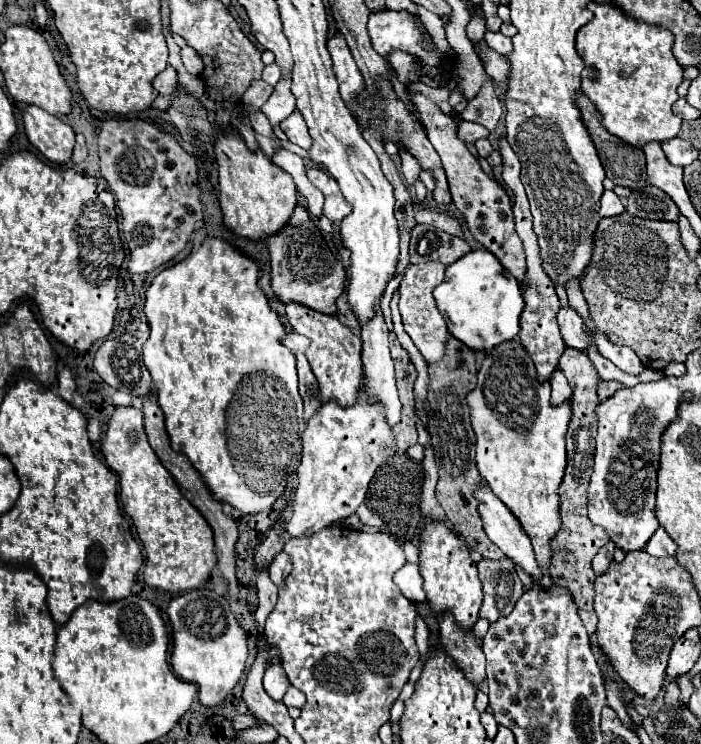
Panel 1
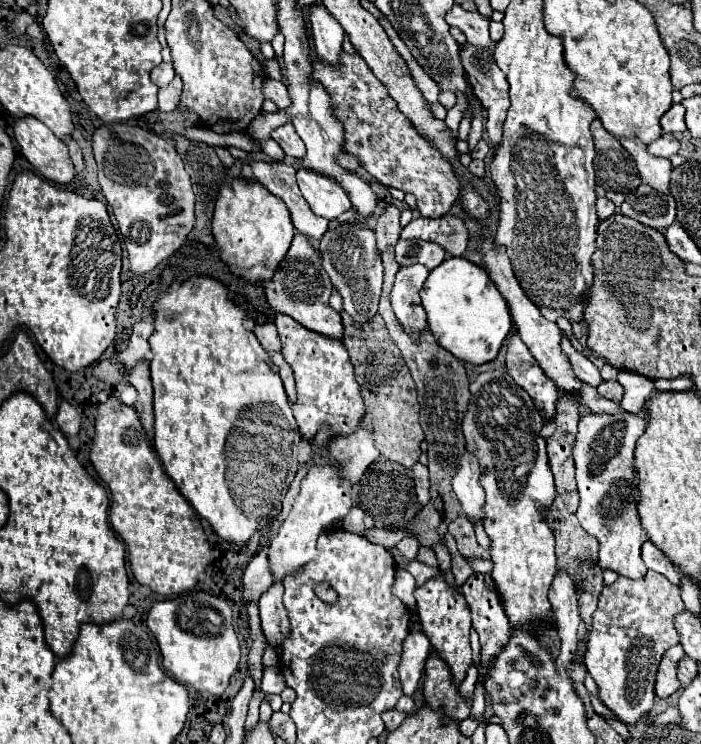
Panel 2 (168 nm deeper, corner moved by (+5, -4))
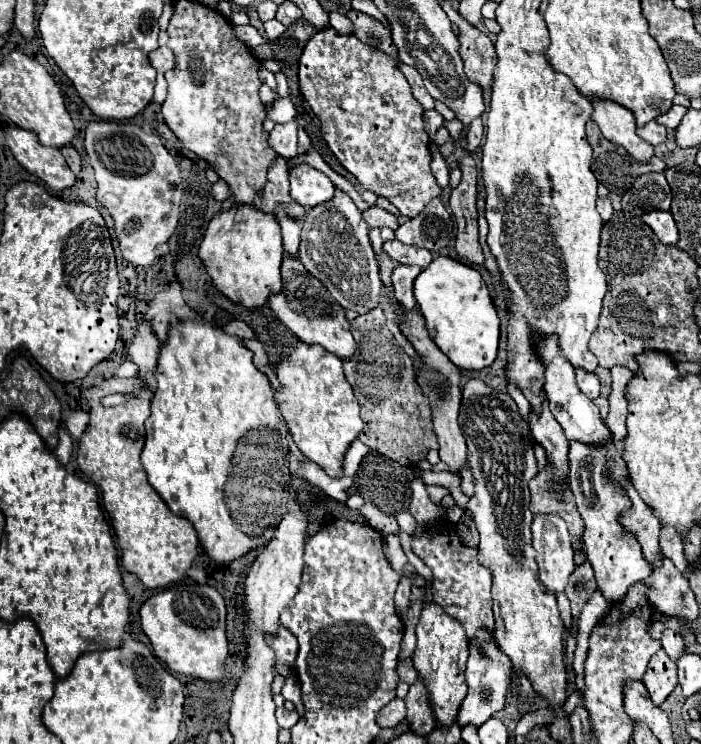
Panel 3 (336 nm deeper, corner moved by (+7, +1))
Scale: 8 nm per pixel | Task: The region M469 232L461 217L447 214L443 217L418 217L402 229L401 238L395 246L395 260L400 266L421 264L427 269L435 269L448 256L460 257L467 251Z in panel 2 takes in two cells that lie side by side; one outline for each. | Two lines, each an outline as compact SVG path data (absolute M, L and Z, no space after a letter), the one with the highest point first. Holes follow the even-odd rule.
M418 217L402 229L401 239L434 242L447 249L449 256L460 257L467 251L469 232L461 217Z
M399 239L395 246L395 260L400 266L421 264L435 269L449 256L447 249L434 242L416 239Z

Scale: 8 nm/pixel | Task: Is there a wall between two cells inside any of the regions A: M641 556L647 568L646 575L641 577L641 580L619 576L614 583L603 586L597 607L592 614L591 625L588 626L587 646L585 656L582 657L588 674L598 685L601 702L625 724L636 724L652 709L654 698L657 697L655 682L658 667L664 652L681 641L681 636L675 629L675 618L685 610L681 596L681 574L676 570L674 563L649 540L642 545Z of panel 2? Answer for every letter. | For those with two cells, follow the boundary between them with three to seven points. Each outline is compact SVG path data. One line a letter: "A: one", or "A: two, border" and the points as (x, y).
A: two, border (647, 570), (660, 572), (674, 583), (679, 583)

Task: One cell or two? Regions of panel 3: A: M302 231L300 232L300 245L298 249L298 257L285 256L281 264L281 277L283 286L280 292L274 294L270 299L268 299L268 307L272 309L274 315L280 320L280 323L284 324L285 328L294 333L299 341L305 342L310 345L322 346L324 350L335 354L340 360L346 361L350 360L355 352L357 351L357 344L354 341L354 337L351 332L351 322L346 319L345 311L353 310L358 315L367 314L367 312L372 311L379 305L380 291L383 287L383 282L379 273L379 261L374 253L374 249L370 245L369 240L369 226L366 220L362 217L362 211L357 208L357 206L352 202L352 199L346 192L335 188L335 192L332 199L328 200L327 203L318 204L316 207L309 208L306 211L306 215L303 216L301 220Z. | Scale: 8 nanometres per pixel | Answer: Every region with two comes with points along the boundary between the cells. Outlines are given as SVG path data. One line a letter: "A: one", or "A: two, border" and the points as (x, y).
A: two, border (298, 256), (301, 263), (345, 310)

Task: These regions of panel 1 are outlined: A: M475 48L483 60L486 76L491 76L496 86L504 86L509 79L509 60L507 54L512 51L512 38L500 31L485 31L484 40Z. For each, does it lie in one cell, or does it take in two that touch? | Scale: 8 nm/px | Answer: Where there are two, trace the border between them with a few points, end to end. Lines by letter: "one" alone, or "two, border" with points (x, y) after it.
A: two, border (484, 39), (484, 42), (493, 51), (506, 56)

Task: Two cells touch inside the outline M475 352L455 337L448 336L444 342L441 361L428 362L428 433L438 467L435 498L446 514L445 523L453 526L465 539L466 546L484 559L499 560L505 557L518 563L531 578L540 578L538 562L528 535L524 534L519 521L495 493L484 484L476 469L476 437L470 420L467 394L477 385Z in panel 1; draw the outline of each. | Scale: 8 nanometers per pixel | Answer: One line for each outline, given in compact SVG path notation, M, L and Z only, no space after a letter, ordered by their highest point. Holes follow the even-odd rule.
M448 336L444 342L444 354L441 361L428 362L429 373L428 393L428 433L433 448L435 463L438 467L438 481L435 498L446 514L445 523L453 526L465 539L466 546L484 559L499 560L506 557L503 551L492 544L484 533L477 502L472 490L484 482L476 469L476 437L470 420L470 410L466 401L467 394L477 385L477 365L475 352L468 349L455 337Z
M480 483L479 486L476 486L476 488L472 490L472 495L475 497L478 504L477 511L479 512L484 533L487 534L492 544L497 545L507 558L514 561L514 563L518 563L527 574L531 575L531 578L540 578L541 574L531 546L531 541L528 535L524 534L515 515L509 511L508 507L506 507L499 498L497 498L487 484Z

